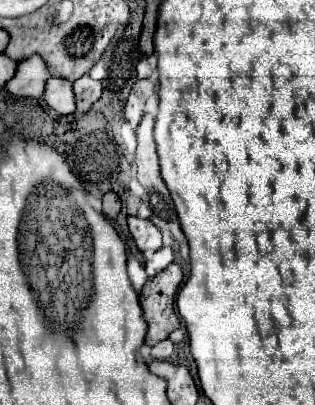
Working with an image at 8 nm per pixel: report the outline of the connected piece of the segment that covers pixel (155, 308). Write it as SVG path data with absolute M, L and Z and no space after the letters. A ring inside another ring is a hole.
M175 262L161 270L155 278L147 280L141 294L143 318L147 322L145 344L155 346L157 342L165 340L175 328L179 328L179 318L173 310L173 300L181 280L181 268Z

